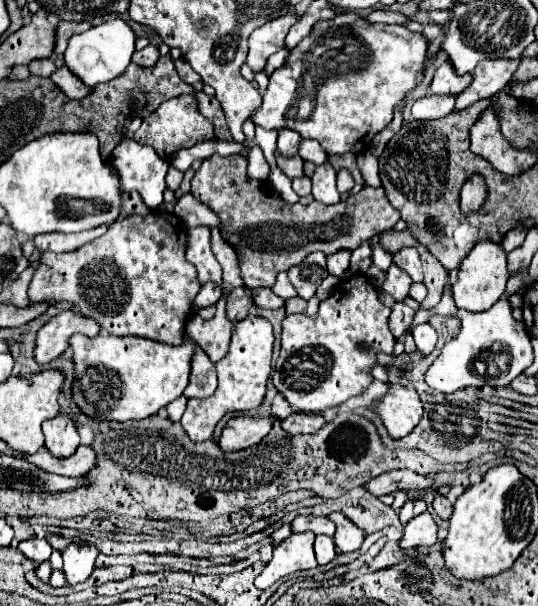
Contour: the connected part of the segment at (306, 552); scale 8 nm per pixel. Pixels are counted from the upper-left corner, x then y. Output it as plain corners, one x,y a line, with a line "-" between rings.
302,532
302,534
292,534
284,542
280,542
274,548
272,560
266,564
266,568
260,572
256,578
256,588
266,590
280,578
300,572
300,570
312,570
316,568
316,556
314,556
314,534
312,532

